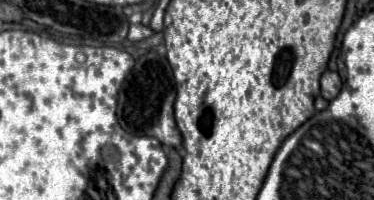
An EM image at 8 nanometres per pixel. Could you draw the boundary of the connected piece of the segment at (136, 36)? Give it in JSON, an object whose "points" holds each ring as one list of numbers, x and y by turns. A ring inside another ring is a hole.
{"points":[[134,25,129,28,127,38,132,42,137,42,150,37,154,32,150,27,144,25]]}

